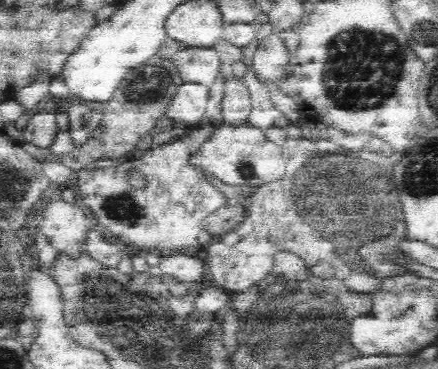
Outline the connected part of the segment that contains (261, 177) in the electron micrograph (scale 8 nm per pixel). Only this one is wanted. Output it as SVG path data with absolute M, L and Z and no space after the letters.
M221 124L210 139L192 155L192 165L204 168L212 176L229 186L261 186L280 179L285 172L285 159L277 144L268 140L265 131L250 124Z

